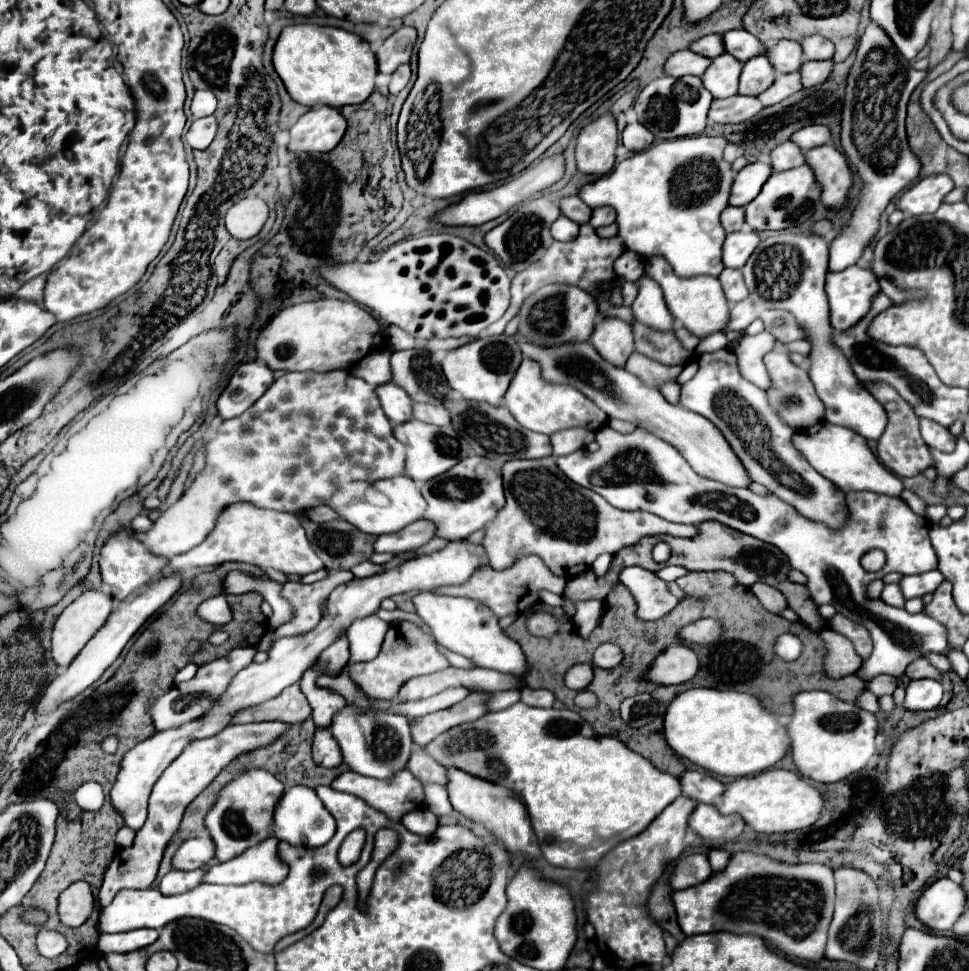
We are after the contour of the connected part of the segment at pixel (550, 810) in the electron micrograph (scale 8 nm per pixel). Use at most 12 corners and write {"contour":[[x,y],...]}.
{"contour":[[517,702],[425,746],[595,864],[681,796],[575,710]]}

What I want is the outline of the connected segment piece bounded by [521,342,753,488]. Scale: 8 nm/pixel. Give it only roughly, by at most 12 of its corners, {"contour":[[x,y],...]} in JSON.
{"contour":[[591,344],[535,348],[543,378],[675,446],[731,488],[753,484],[723,432]]}

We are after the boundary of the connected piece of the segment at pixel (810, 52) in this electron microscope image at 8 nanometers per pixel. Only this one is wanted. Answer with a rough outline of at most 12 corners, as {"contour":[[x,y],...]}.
{"contour":[[805,36],[807,60],[829,60],[835,46],[823,36]]}

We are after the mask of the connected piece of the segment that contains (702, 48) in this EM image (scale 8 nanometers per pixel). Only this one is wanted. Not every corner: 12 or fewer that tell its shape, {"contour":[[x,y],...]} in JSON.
{"contour":[[719,34],[695,40],[689,50],[705,58],[723,54]]}

